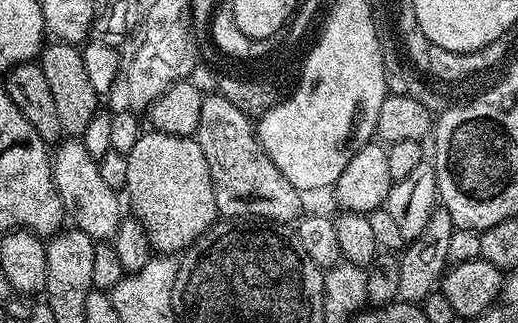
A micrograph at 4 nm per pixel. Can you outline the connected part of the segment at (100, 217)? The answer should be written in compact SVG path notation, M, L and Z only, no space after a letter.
M81 139L62 140L56 149L51 157L53 182L59 191L66 218L76 228L82 229L94 243L112 242L123 220L123 201L117 198L120 197L118 190L107 187L103 175L99 175L99 161L87 153Z

